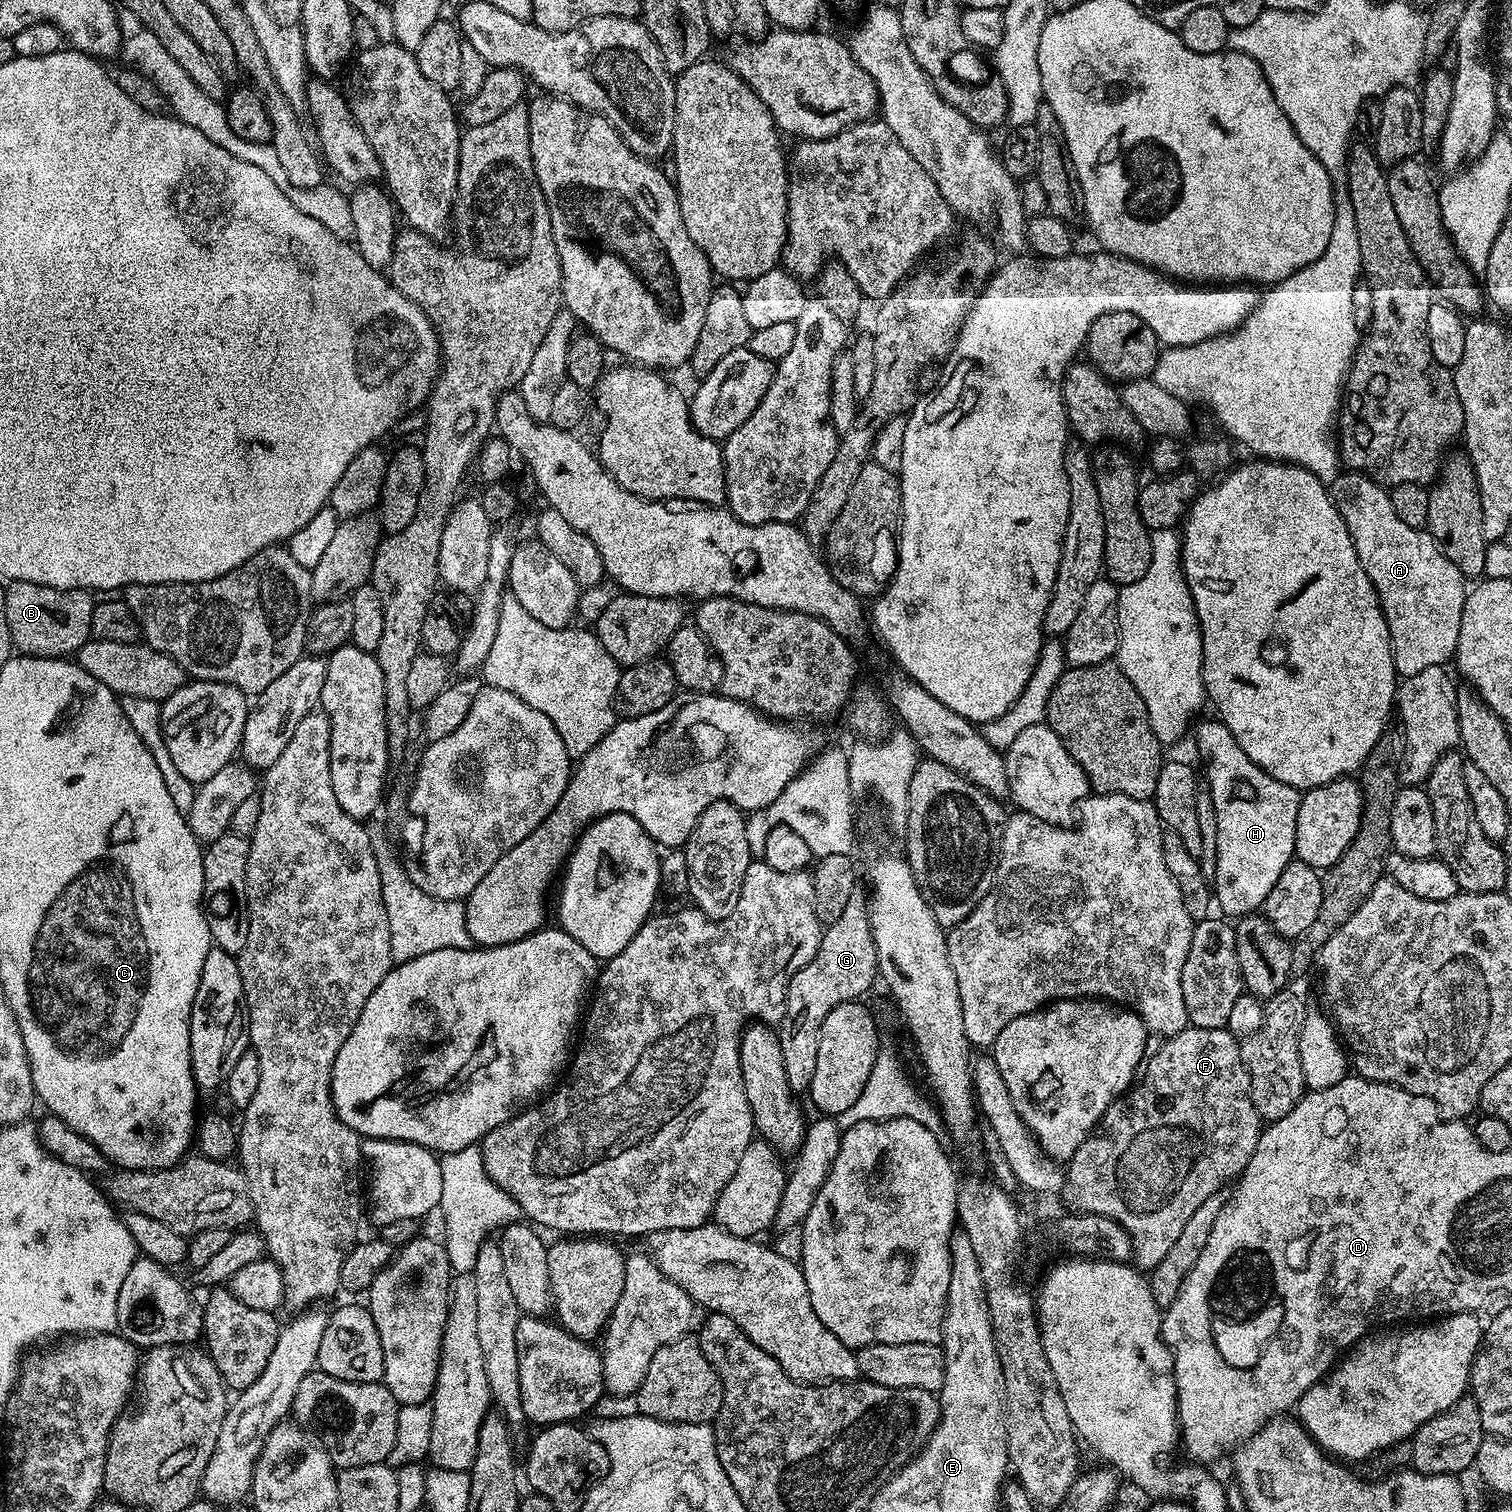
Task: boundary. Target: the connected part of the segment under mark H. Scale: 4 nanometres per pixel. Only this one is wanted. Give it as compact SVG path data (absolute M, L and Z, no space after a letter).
M1219 718L1202 720L1194 728L1196 752L1200 755L1201 762L1208 764L1204 772L1202 768L1202 776L1212 788L1214 810L1218 814L1218 862L1214 881L1214 904L1217 909L1220 907L1225 912L1221 912L1225 917L1250 916L1263 909L1270 890L1274 890L1274 882L1278 882L1282 870L1286 870L1286 866L1295 857L1296 823L1302 792L1301 789L1286 786L1286 782L1278 782L1278 778L1270 778L1270 774L1266 774L1266 770L1257 766L1248 757L1246 750L1238 746L1238 738L1230 734L1228 727Z

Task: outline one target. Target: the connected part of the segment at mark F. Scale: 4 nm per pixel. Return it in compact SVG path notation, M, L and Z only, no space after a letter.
M1189 1026L1178 1034L1167 1037L1163 1046L1158 1050L1158 1054L1147 1057L1138 1079L1129 1087L1127 1093L1119 1096L1104 1111L1104 1116L1100 1119L1099 1124L1084 1139L1082 1146L1078 1146L1078 1150L1072 1155L1071 1160L1067 1161L1066 1179L1062 1192L1063 1195L1068 1195L1068 1200L1073 1204L1073 1209L1076 1212L1089 1212L1106 1218L1114 1218L1114 1222L1118 1222L1118 1226L1122 1226L1126 1230L1126 1234L1130 1234L1132 1260L1135 1267L1148 1274L1158 1266L1158 1262L1162 1262L1162 1258L1166 1258L1170 1246L1174 1246L1174 1241L1178 1239L1178 1234L1182 1234L1186 1222L1190 1222L1190 1218L1194 1218L1194 1210L1198 1210L1198 1206L1202 1206L1202 1202L1206 1202L1206 1198L1210 1198L1210 1194L1231 1185L1244 1171L1258 1146L1261 1131L1262 1121L1260 1115L1254 1110L1254 1102L1250 1098L1248 1071L1244 1065L1244 1059L1240 1056L1240 1044L1237 1037L1231 1036L1227 1027L1193 1028Z

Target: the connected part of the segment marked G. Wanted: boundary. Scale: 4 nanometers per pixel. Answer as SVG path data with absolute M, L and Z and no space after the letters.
M863 891L850 894L850 902L846 910L842 910L842 918L823 929L820 945L812 961L802 966L794 978L790 978L788 1001L778 1031L782 1042L782 1058L786 1058L786 1078L793 1093L807 1093L814 1078L814 1066L818 1063L818 1038L822 1034L822 1022L826 1022L826 1014L830 1014L834 1006L842 1006L842 1002L860 1000L863 992L872 983L877 983L876 947L868 917L869 907L869 897L865 893L863 896Z

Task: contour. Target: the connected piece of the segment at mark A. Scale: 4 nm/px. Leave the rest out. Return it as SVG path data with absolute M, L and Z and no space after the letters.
M1341 471L1330 491L1342 522L1346 522L1346 530L1350 530L1358 562L1362 562L1362 570L1366 570L1380 599L1380 609L1390 630L1397 677L1413 676L1430 666L1447 665L1455 657L1458 646L1466 577L1442 554L1430 533L1406 526L1394 514L1389 489L1377 484L1371 476Z

